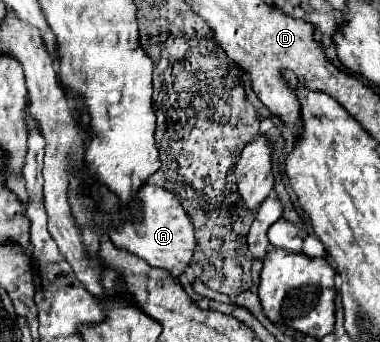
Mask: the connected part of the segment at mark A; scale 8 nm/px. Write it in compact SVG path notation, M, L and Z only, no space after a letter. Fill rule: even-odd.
M144 184L144 188L138 192L138 200L142 202L144 222L138 224L138 228L126 222L122 224L118 232L112 230L110 238L114 246L136 254L138 258L146 260L154 268L164 268L170 276L180 276L190 266L194 250L196 250L194 228L192 228L192 220L188 212L184 212L180 200L172 192L152 186L152 184Z

